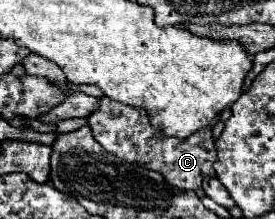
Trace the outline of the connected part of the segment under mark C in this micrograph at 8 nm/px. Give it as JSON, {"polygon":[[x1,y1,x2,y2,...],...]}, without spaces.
{"polygon":[[102,96,98,100,100,100,98,110,94,110,90,116,86,116,86,122,94,134,94,140,98,144,102,144,102,148,106,148,106,152,118,156,120,160,160,172,166,178,166,182,176,186,178,190,194,190,200,198,204,196,202,180,206,176,216,176,214,162,218,160,210,128,202,128,188,140,170,138,160,130,150,128,150,122,148,122,144,110,130,108,126,104,110,100,106,96]]}

